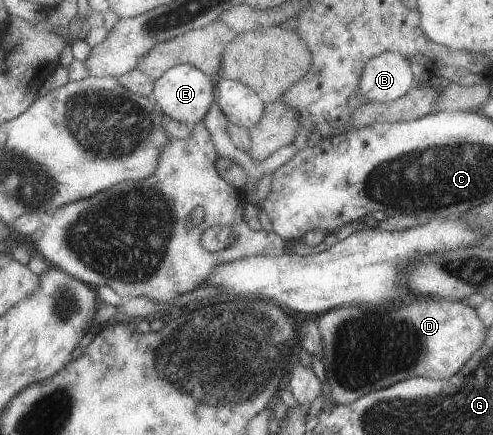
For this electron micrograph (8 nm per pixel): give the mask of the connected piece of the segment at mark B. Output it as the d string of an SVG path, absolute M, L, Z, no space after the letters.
M384 52L369 61L361 79L361 93L370 101L395 102L416 84L411 60L396 52Z

